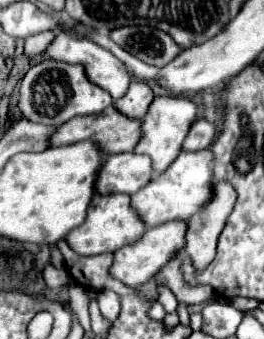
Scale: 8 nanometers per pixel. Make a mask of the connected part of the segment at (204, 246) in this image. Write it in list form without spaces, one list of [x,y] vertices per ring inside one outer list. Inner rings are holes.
[[[227,181],[215,183],[215,195],[209,205],[205,205],[197,215],[187,219],[187,245],[185,251],[193,259],[195,269],[205,269],[213,257],[217,239],[233,213],[237,201],[237,191]]]

